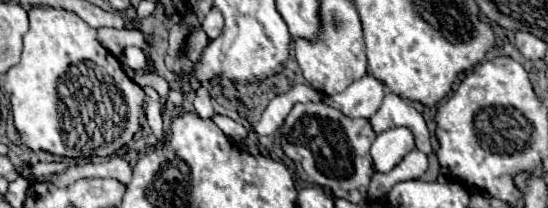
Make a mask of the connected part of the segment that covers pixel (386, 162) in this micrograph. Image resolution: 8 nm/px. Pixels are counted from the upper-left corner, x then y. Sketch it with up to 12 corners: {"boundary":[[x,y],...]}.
{"boundary":[[410,128],[378,134],[370,148],[374,170],[390,172],[410,150]]}

